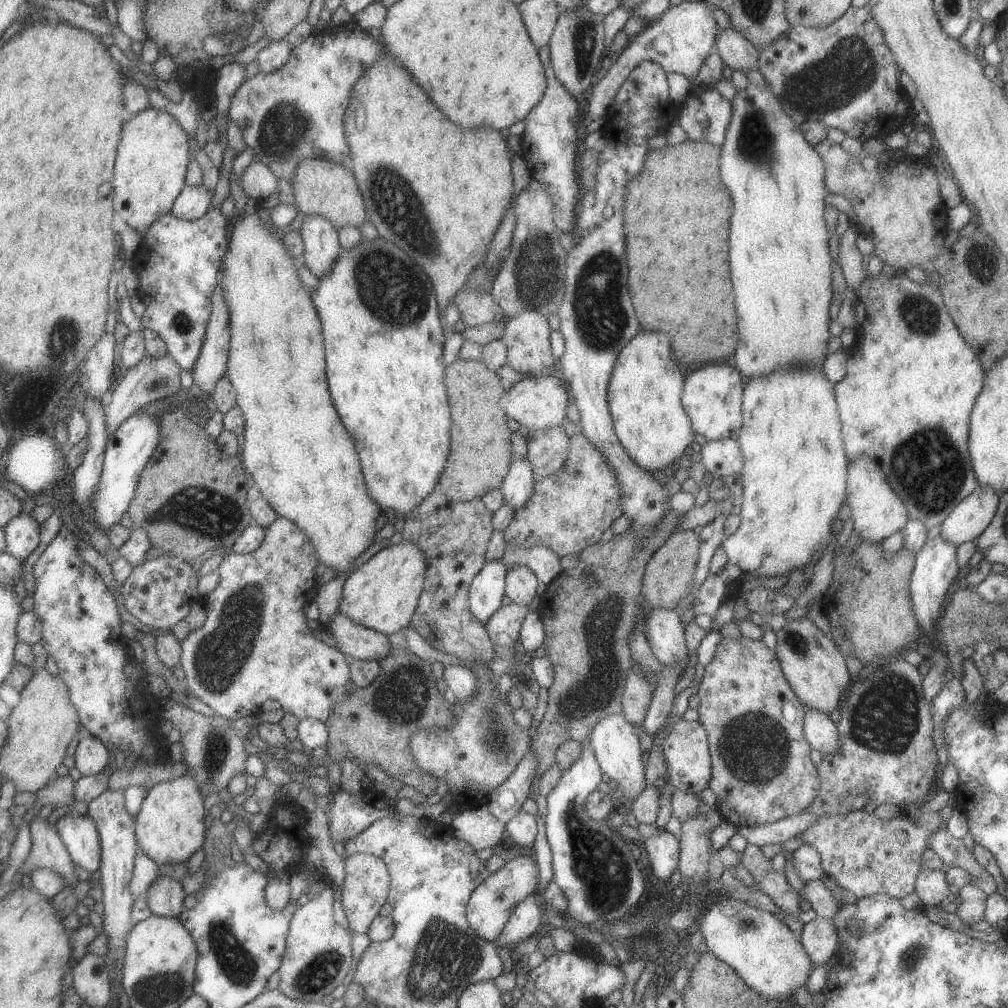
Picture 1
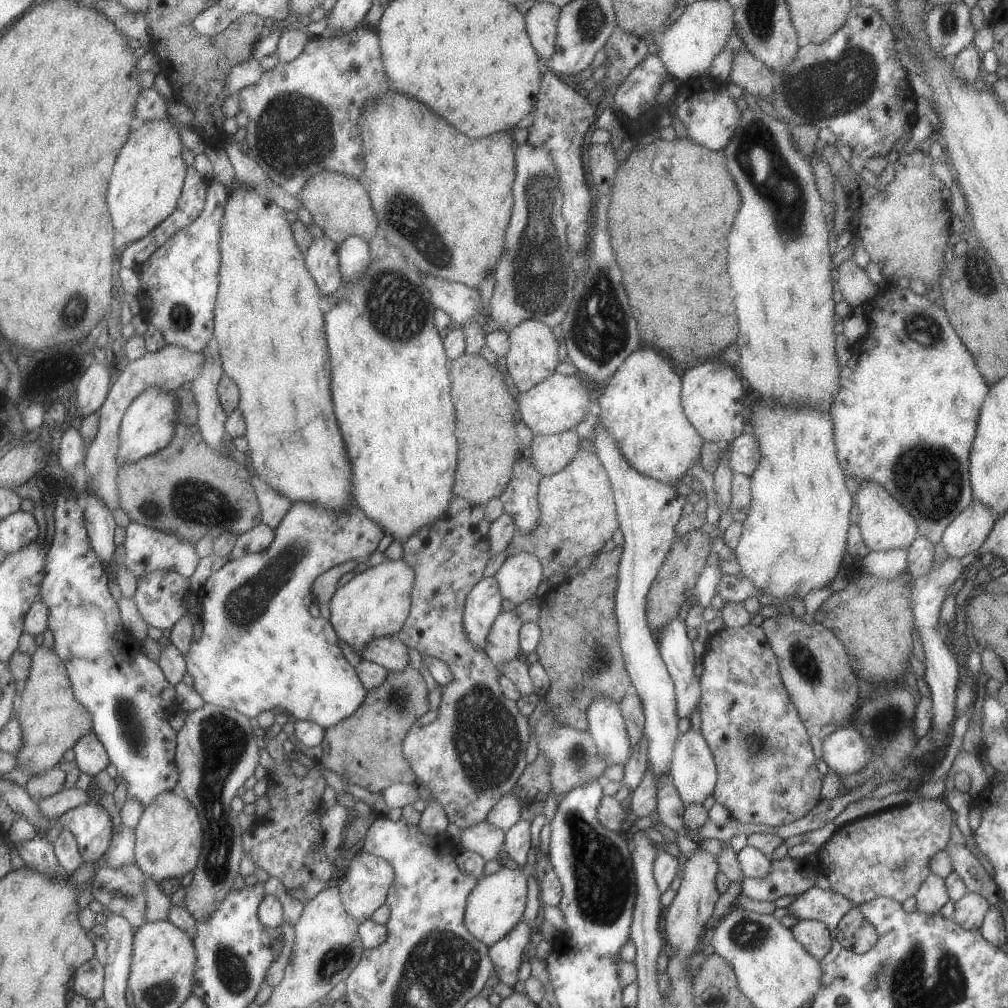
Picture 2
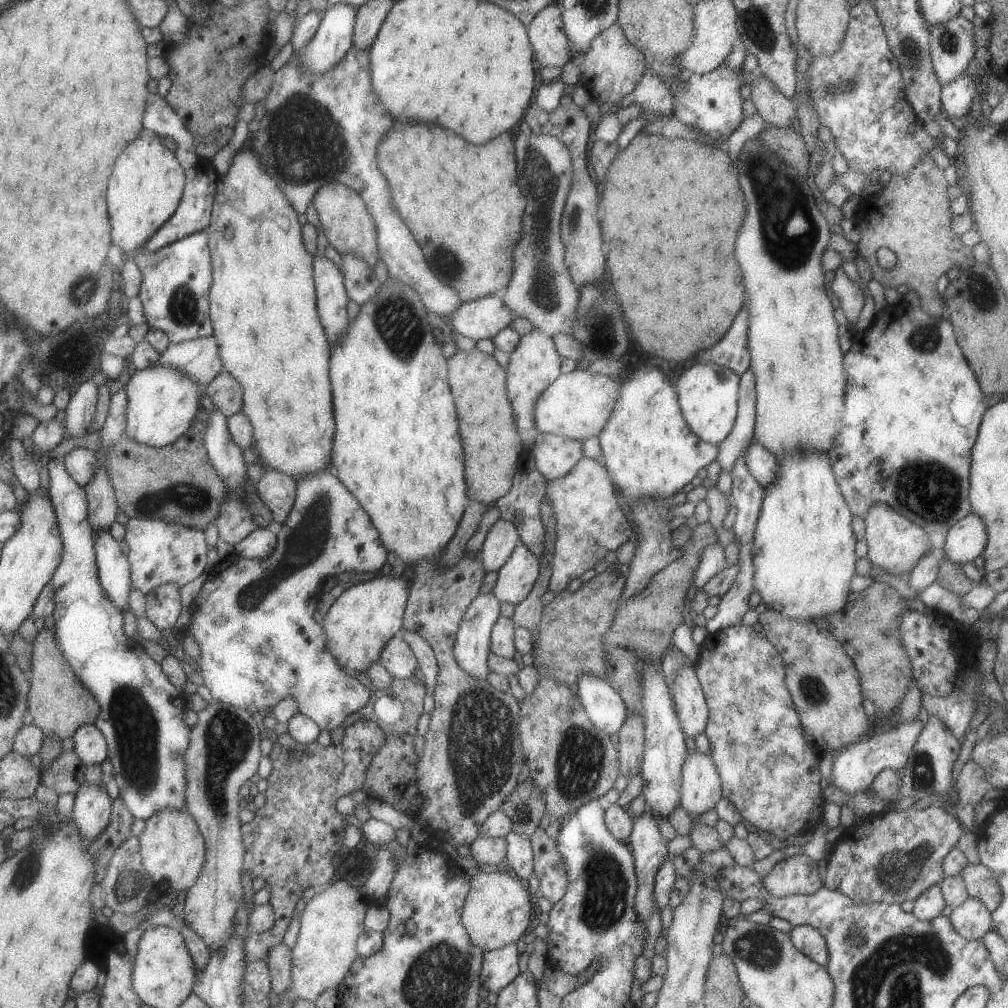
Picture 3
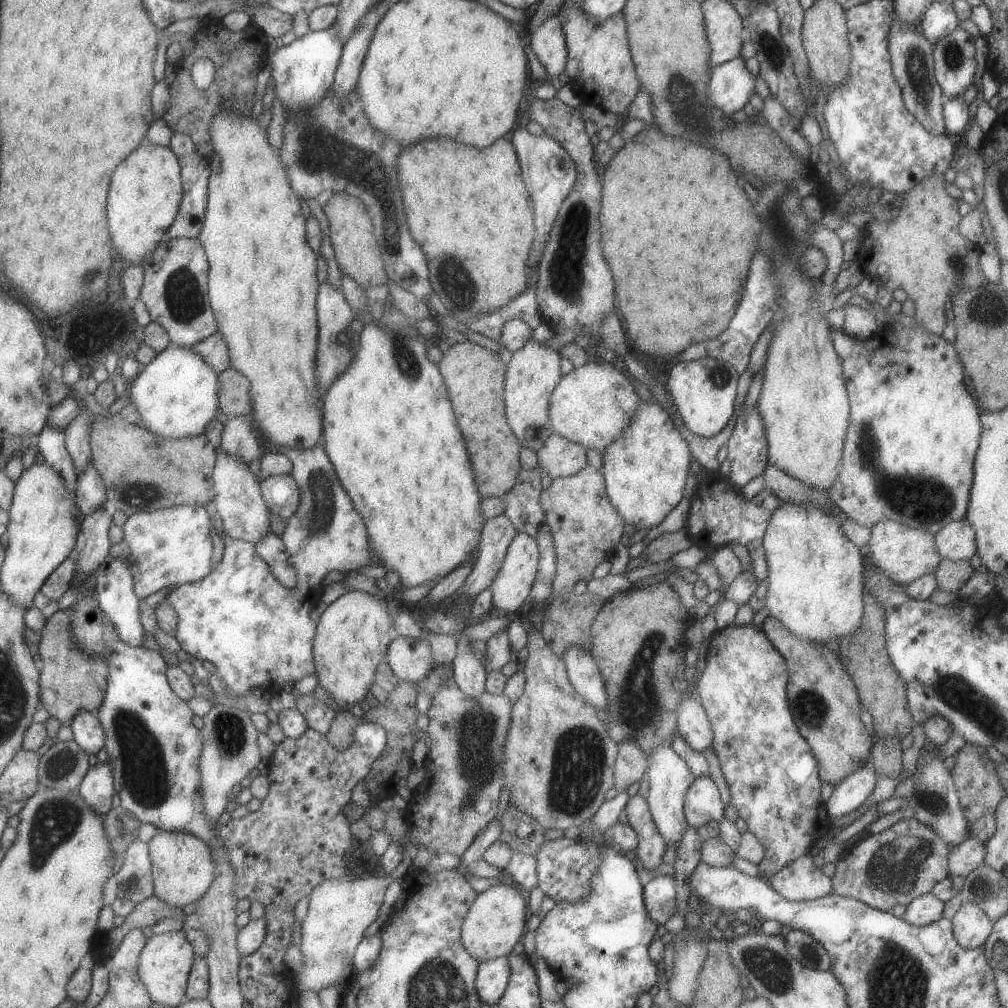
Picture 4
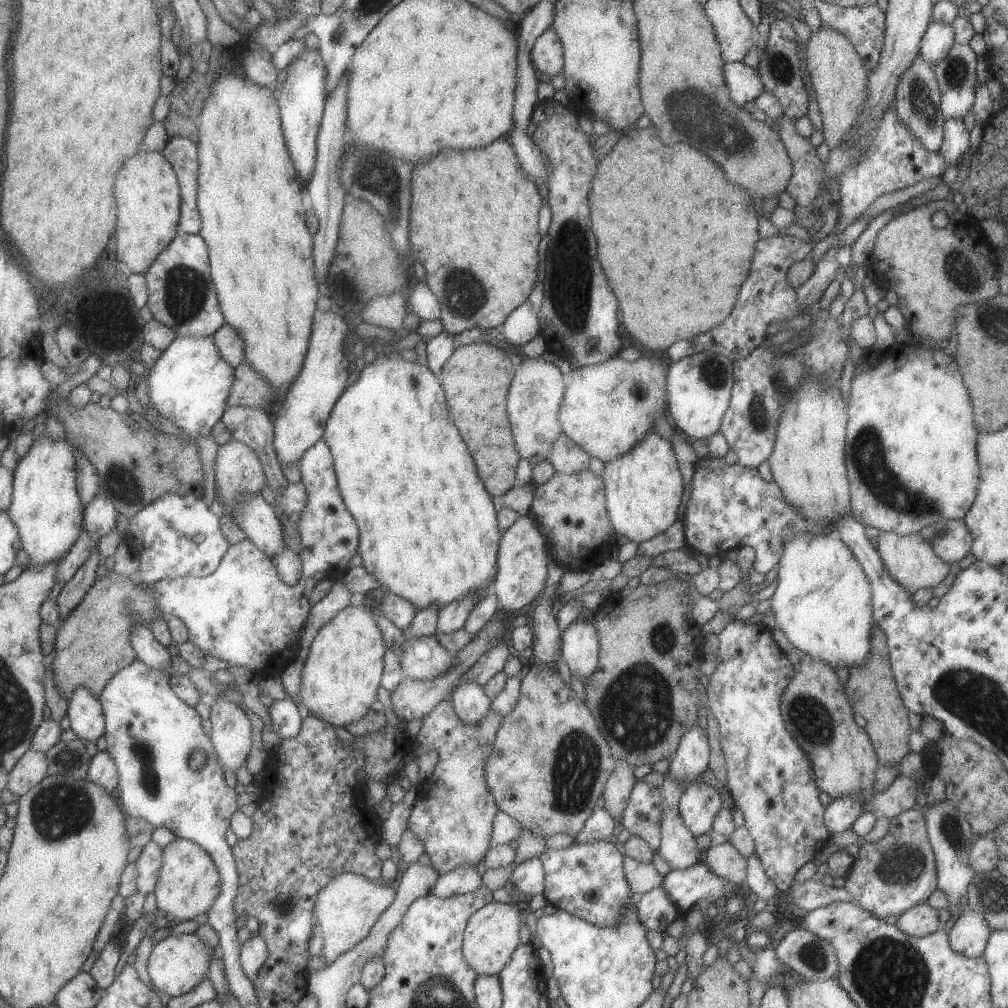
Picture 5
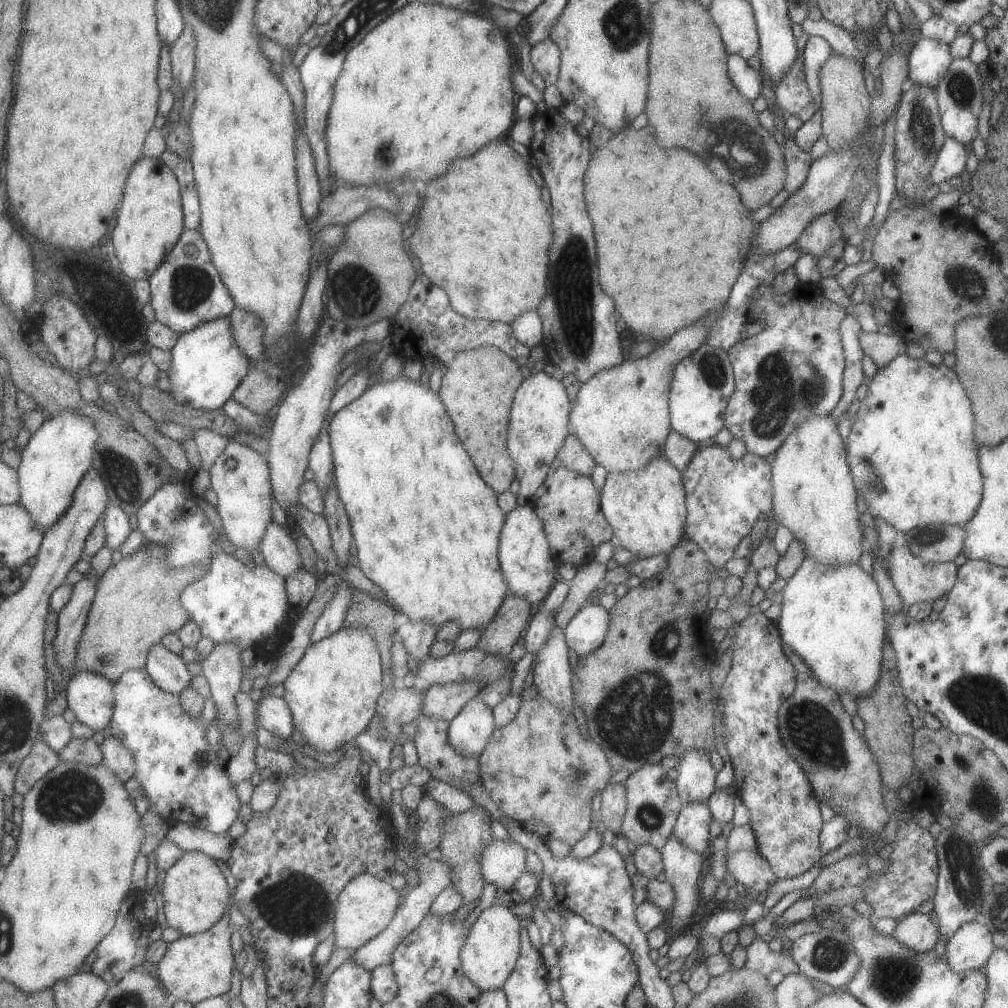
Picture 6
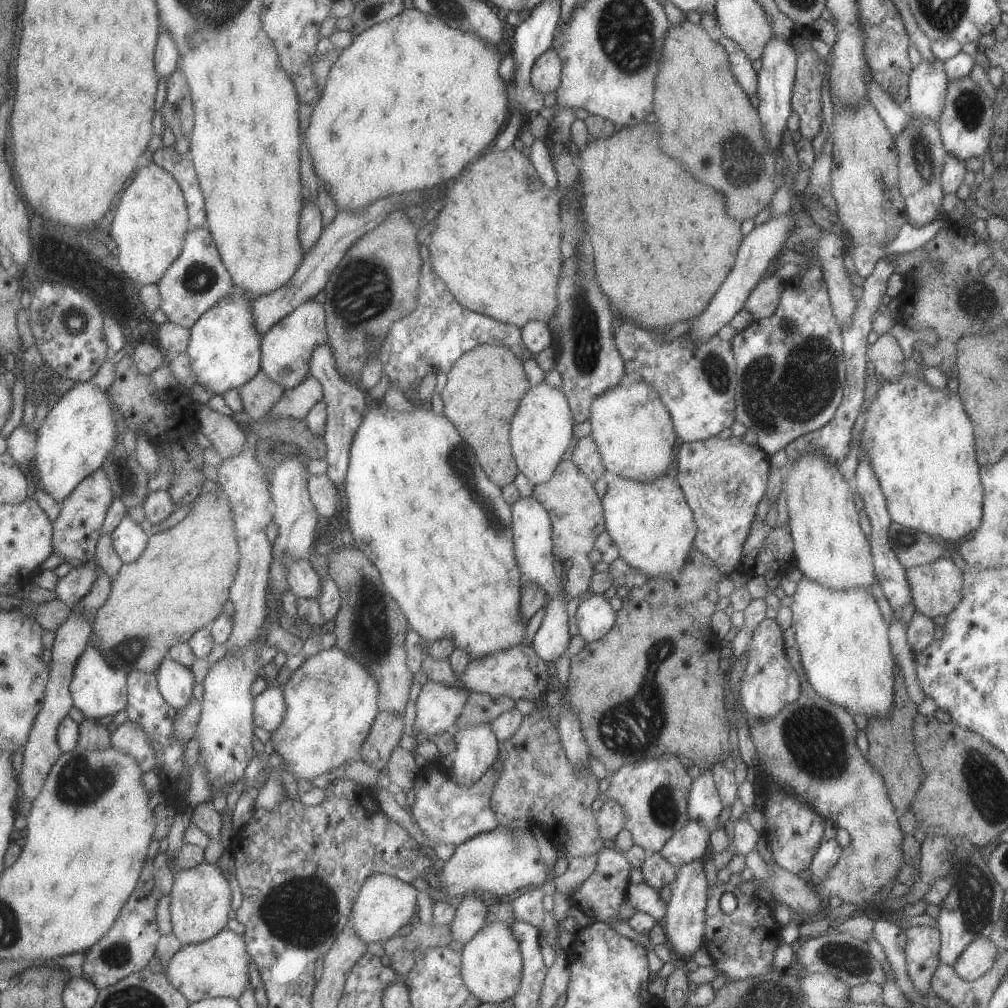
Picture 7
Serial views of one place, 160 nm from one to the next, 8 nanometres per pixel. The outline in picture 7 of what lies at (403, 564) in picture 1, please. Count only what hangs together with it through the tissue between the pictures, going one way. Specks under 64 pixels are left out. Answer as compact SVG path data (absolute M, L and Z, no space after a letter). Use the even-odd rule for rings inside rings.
M333 646L308 656L294 670L281 688L286 711L279 730L273 730L270 741L273 751L281 758L285 769L296 779L311 780L319 774L329 773L343 762L359 760L358 751L367 738L371 724L377 716L378 704L375 679L353 657Z

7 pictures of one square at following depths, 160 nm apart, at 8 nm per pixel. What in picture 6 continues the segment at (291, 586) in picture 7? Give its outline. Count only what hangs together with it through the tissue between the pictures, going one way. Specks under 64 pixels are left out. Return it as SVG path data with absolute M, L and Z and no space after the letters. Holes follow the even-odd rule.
M271 521L265 526L259 552L264 564L282 580L289 578L295 570L301 567L301 558L295 548L295 541L287 532L284 532L283 528Z

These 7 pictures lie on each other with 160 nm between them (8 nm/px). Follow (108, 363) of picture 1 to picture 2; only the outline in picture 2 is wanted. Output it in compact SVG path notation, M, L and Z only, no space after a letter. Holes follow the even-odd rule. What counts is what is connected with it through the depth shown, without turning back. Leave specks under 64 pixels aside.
M94 360L80 376L76 387L76 404L81 417L97 411L103 404L111 383L110 373L105 365Z

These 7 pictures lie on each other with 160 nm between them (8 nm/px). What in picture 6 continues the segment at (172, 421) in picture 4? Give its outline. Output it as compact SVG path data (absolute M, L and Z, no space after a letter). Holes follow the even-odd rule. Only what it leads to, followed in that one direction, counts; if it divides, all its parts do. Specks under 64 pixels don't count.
M228 316L203 322L195 329L179 335L169 354L169 396L177 402L177 406L189 406L191 410L199 412L222 408L247 373L249 362L233 342Z

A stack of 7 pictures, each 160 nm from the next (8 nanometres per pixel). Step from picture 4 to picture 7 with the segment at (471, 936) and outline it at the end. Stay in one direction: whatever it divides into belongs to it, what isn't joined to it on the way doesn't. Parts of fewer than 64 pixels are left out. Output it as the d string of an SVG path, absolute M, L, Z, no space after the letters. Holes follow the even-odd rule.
M498 915L462 946L460 975L463 984L481 1003L500 1004L519 990L522 956L511 928Z

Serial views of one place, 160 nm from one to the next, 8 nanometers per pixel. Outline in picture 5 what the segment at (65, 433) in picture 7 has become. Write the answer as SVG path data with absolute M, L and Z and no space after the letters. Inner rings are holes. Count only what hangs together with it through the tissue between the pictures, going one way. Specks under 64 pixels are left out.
M39 436L12 472L11 501L7 516L11 518L19 546L27 553L23 569L43 566L66 555L82 532L82 507L76 488L75 456L66 440Z

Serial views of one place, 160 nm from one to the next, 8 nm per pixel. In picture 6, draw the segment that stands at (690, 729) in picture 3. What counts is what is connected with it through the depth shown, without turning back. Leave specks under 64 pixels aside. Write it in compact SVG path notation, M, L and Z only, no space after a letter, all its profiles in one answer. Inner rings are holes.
M687 750L677 756L675 788L681 805L705 802L715 791L715 770L701 750Z

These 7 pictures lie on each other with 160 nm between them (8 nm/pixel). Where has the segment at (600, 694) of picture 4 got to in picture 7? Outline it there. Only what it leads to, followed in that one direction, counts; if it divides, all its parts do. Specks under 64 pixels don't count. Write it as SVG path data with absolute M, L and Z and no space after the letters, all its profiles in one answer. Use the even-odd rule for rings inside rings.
M592 594L584 597L578 604L575 618L578 635L587 644L603 638L612 629L616 612L611 609L609 601L603 595Z

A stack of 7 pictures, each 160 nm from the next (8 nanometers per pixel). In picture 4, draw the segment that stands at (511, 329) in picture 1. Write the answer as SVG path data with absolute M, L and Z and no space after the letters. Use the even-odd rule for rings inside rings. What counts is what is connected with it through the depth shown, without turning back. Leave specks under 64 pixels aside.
M532 339L525 342L519 350L506 356L506 370L503 380L505 417L512 434L520 446L529 450L539 451L545 440L553 433L547 420L549 394L557 386L560 372L561 356L558 352L539 344Z

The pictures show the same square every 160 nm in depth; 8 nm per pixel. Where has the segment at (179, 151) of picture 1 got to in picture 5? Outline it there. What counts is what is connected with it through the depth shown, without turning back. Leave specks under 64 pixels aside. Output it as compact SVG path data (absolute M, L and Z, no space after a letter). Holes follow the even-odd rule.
M142 147L134 156L123 162L123 168L115 176L115 226L116 258L125 264L127 271L144 275L161 250L165 250L177 235L180 214L180 189L163 152L152 152Z

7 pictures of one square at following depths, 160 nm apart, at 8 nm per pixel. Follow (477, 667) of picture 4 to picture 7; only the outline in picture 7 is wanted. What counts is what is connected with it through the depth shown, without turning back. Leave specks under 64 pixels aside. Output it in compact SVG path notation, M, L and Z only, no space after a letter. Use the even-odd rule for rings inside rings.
M489 723L456 726L451 731L455 750L448 772L458 785L469 787L494 764L499 742Z

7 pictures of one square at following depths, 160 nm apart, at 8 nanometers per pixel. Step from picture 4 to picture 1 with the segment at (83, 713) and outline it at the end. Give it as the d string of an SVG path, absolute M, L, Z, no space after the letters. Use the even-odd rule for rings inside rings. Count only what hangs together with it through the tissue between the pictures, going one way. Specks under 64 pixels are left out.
M82 733L74 751L74 767L81 776L88 777L101 772L110 762L109 750L93 735Z

